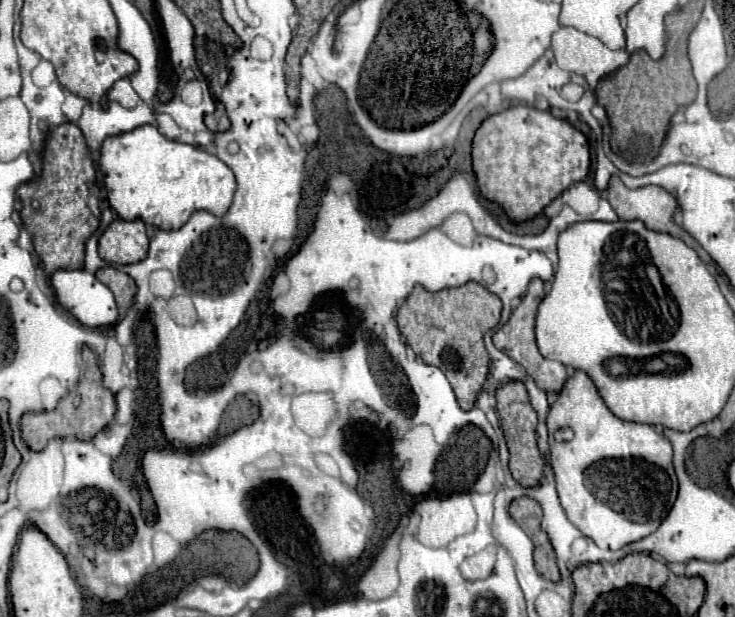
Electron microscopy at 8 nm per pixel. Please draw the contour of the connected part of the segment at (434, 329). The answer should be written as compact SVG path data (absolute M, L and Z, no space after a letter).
M468 282L442 292L426 292L416 286L406 304L398 308L396 320L406 344L430 366L440 368L454 388L462 410L470 410L488 376L490 356L484 348L484 334L500 322L502 302L478 282Z

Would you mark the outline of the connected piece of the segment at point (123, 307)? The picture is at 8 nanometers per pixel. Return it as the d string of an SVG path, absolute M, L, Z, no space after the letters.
M118 272L118 280L104 280L104 284L114 292L114 298L116 298L116 304L118 304L120 318L124 318L126 312L130 310L132 302L134 302L136 282L134 282L128 274Z

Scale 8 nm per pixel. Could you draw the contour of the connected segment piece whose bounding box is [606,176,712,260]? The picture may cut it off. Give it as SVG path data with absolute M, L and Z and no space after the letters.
M612 176L612 178L610 178L610 188L606 190L606 200L610 202L610 206L614 208L614 212L616 212L622 220L640 220L640 222L644 222L644 226L646 226L648 230L666 232L666 234L670 234L670 236L676 236L676 238L684 240L686 246L694 248L694 252L700 256L700 260L712 260L712 258L708 256L708 252L706 252L686 230L682 230L680 226L674 224L672 216L674 216L674 212L676 212L676 208L678 208L678 202L676 202L676 198L674 198L670 192L666 192L664 188L660 188L660 186L644 186L644 188L630 190L630 188L626 188L626 186L622 184L622 180L620 180L618 176Z

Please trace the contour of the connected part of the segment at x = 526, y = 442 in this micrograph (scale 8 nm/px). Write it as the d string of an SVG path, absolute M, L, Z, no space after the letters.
M508 382L496 390L496 400L498 400L496 410L500 414L500 424L502 424L504 438L506 438L508 450L510 450L510 472L512 472L514 480L520 482L522 486L526 486L526 488L536 486L542 478L544 460L542 460L538 446L536 446L536 424L538 424L538 420L536 420L534 408L530 406L528 392L526 392L522 382Z

